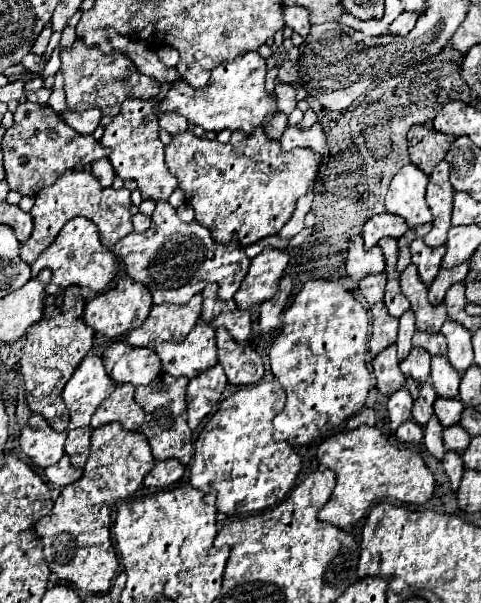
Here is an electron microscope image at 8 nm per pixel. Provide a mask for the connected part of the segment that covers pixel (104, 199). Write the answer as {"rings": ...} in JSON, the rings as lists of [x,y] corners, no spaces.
{"rings":[[[67,171],[63,173],[51,187],[43,189],[35,197],[35,205],[31,209],[33,217],[33,233],[21,245],[21,259],[25,263],[33,263],[35,257],[45,251],[61,231],[61,227],[73,217],[87,217],[99,227],[99,237],[105,247],[113,247],[117,239],[129,235],[133,231],[131,225],[131,191],[121,187],[101,187],[99,181],[89,171]]]}

